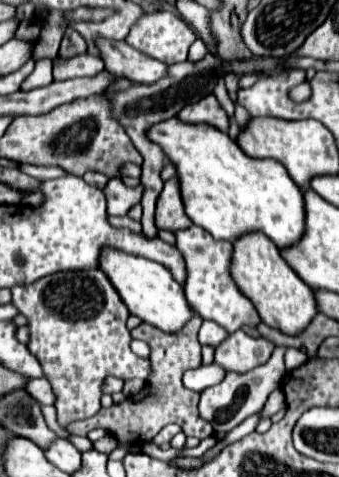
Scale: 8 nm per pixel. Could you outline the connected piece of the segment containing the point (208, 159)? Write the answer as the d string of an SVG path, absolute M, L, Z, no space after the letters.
M169 119L153 125L149 139L161 145L169 161L175 163L177 175L181 179L181 197L185 199L185 213L189 219L209 231L215 239L237 241L247 233L265 233L279 249L295 245L305 235L305 199L303 191L293 183L285 167L273 159L253 159L247 157L241 147L229 139L227 133L217 131L205 123L181 123L179 119Z

